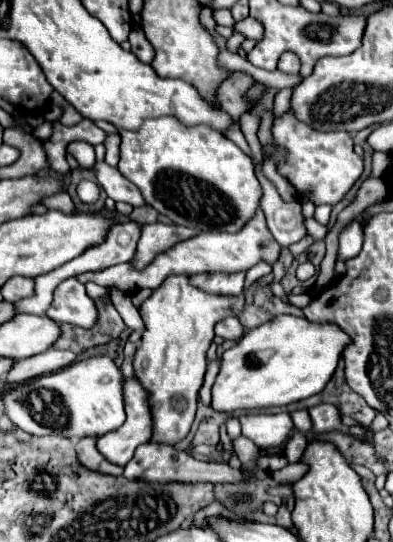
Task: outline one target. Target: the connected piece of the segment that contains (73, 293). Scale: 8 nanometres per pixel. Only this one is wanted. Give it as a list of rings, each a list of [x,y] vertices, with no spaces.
[[[68,278],[56,286],[54,300],[46,310],[46,316],[58,324],[68,322],[80,328],[90,328],[96,322],[98,312],[94,308],[94,300],[84,290],[84,284],[76,278]]]

